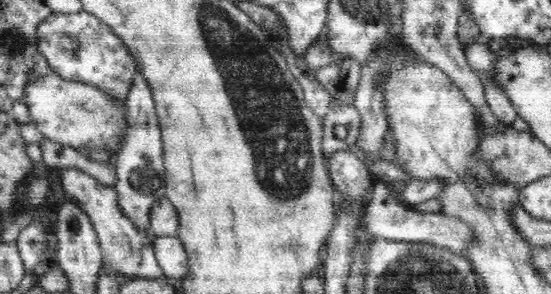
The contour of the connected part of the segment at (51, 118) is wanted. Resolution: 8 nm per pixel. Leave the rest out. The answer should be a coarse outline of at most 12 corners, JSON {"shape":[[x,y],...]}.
{"shape":[[53,73],[27,85],[30,121],[63,146],[118,153],[126,104]]}

